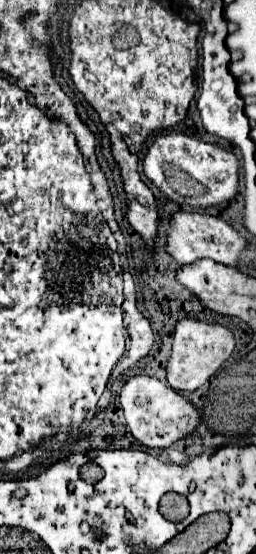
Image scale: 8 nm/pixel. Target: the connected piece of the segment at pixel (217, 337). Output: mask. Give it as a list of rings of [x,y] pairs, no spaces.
[[[220,324],[206,326],[206,342],[172,342],[172,356],[168,362],[168,384],[178,392],[194,392],[198,390],[216,370],[230,358],[234,350],[234,334]]]

